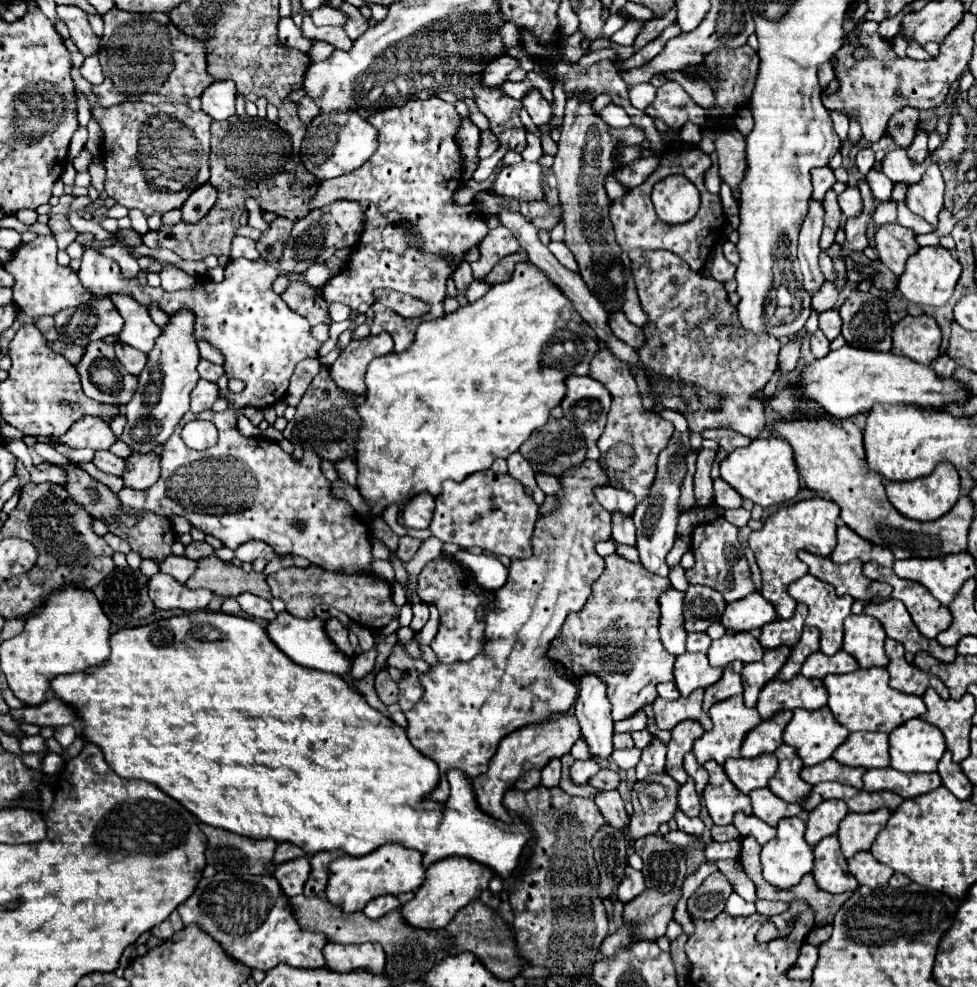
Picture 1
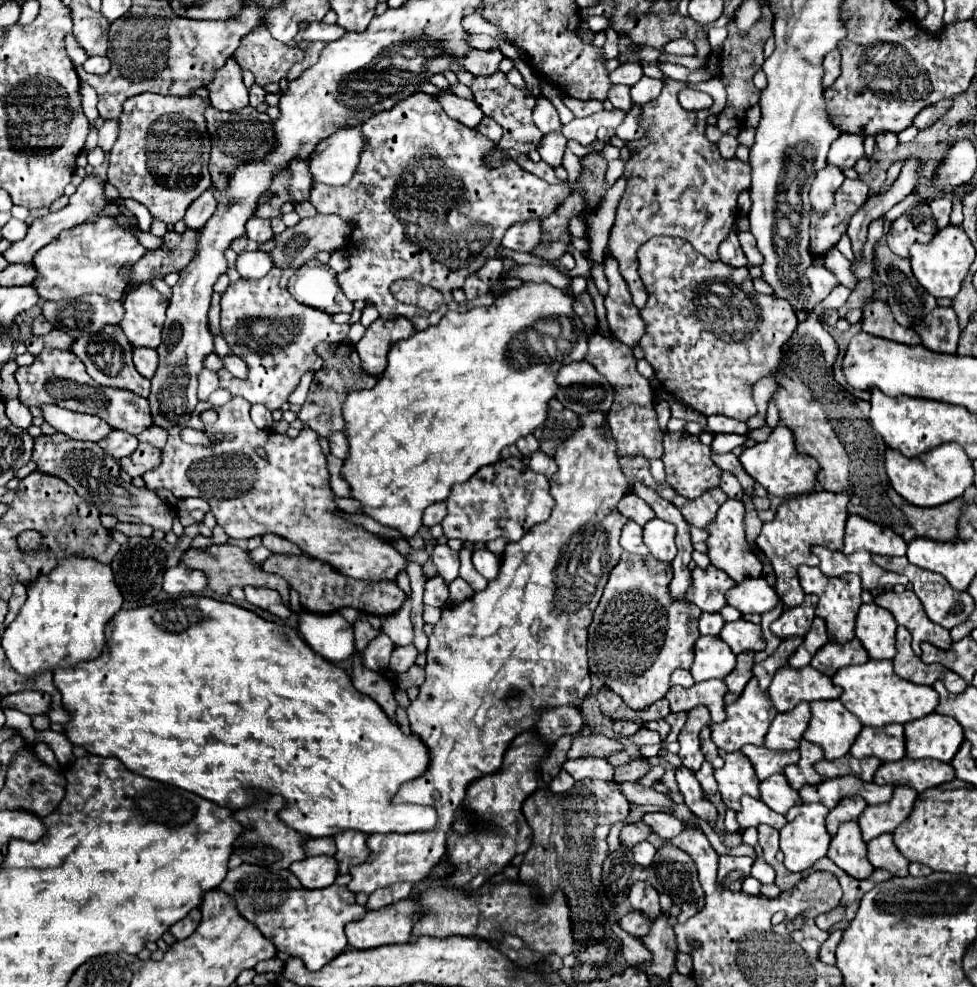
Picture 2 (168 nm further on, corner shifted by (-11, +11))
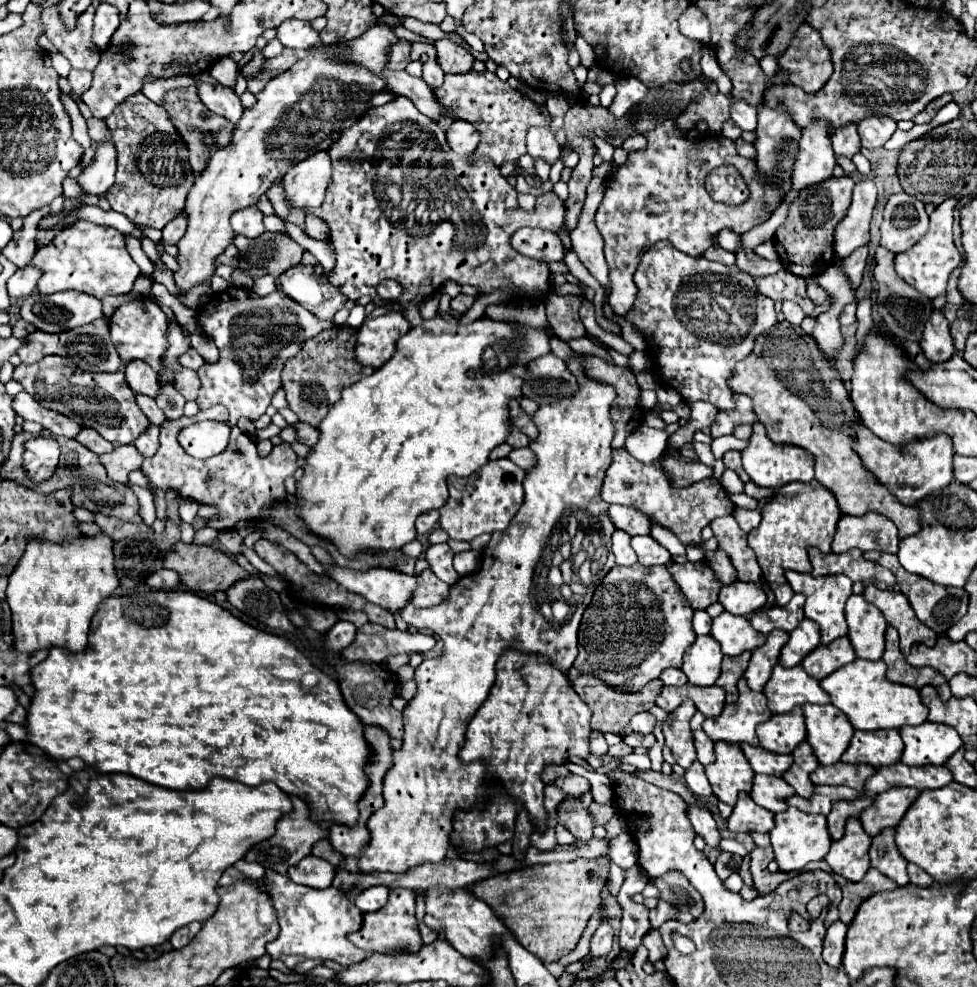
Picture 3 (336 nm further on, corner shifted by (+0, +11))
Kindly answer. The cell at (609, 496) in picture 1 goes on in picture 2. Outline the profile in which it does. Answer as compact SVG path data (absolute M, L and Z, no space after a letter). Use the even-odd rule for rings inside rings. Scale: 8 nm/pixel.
M625 494L617 508L623 516L627 516L629 520L635 520L639 526L645 526L649 520L655 518L655 512L651 510L651 506L645 500L639 500L639 496L635 494Z

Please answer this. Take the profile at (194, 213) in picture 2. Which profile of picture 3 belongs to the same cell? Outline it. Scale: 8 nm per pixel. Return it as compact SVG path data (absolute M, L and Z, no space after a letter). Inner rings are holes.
M180 212L170 224L166 224L166 228L162 230L162 238L164 238L166 242L170 242L170 244L176 244L176 242L184 236L184 230L186 230L186 226L188 226L186 220L188 220L188 218L184 216L184 212Z

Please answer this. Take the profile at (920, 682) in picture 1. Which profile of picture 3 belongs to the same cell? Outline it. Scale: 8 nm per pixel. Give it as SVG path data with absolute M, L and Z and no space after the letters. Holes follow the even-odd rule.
M888 626L888 630L886 630L886 652L884 652L882 660L888 666L888 670L886 670L886 678L888 680L912 686L916 690L920 690L922 686L930 684L930 686L934 686L938 690L938 696L944 702L950 700L950 696L952 696L950 694L950 686L948 686L946 678L940 676L940 672L936 672L930 666L916 668L916 666L910 666L906 662L906 658L898 650L898 632L892 626Z

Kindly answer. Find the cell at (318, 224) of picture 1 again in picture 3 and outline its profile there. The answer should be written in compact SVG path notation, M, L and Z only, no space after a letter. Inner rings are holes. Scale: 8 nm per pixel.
M264 232L256 240L236 236L234 244L240 250L240 268L252 278L270 274L278 278L290 266L300 264L304 248L286 232Z

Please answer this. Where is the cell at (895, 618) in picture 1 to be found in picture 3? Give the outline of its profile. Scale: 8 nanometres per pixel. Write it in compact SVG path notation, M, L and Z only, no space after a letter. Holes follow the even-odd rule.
M868 584L864 588L864 598L874 604L886 618L890 626L894 626L900 634L900 650L904 656L908 656L912 644L926 644L934 646L938 640L938 634L932 632L928 626L920 624L916 620L916 614L908 602L908 598L902 592L894 590L880 590L874 584Z

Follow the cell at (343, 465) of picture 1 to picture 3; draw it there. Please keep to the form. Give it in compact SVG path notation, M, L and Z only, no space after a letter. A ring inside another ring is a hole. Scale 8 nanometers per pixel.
M298 422L298 424L296 424L296 430L298 430L298 442L308 444L308 446L312 446L312 444L318 442L318 434L320 434L318 428L312 428L312 426L308 426L308 424Z

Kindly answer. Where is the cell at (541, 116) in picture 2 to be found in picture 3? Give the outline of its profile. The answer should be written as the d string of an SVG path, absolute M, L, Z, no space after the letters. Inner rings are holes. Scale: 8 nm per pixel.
M532 126L532 128L528 130L526 144L528 144L528 154L530 154L532 158L542 156L542 158L548 160L550 164L554 164L556 158L560 156L560 146L558 146L554 134L550 132L550 128Z

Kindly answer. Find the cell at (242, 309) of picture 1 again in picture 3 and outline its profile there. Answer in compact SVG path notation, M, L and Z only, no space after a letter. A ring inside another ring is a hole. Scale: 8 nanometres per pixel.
M230 286L228 290L212 296L198 310L198 322L204 334L216 342L220 360L216 364L202 366L202 386L196 402L200 408L224 404L230 410L230 424L236 424L242 416L258 420L270 406L274 392L282 386L280 372L284 362L296 354L308 338L324 330L332 330L334 326L332 322L312 316L312 312L300 308L300 304L294 300L288 300L288 296L284 296L280 290L268 296L258 296L252 290L236 286ZM280 324L284 324L284 334L280 332Z

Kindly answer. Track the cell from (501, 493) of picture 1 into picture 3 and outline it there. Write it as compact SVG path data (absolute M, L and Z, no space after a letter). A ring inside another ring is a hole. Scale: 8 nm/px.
M508 458L490 460L480 470L472 472L466 478L450 476L448 478L450 498L440 508L440 522L438 522L440 528L452 540L464 540L464 542L470 542L472 538L486 532L488 534L504 532L512 524L516 512L524 502L524 490L522 490L524 478L526 478L526 470L522 470Z

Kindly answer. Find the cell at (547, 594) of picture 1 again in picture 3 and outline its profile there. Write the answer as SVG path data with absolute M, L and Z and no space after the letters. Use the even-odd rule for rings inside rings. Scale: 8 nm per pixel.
M572 360L566 362L570 372L580 382L580 390L572 398L564 398L554 404L544 404L534 414L536 426L540 430L538 438L530 442L530 448L538 456L538 464L534 470L528 472L528 480L524 480L524 504L516 516L520 516L520 524L516 528L508 528L508 532L494 532L490 544L482 550L482 564L480 570L472 576L462 576L452 588L444 602L432 608L416 608L414 604L408 604L408 608L402 610L402 616L408 624L414 624L416 628L422 628L424 632L430 632L436 638L444 640L444 650L440 656L432 660L422 660L422 664L416 668L414 682L416 682L416 694L402 710L404 718L404 736L402 736L402 748L392 754L394 764L384 776L384 806L376 810L368 820L370 830L370 842L364 848L362 858L358 860L358 870L364 874L370 872L406 872L408 868L422 864L422 862L440 862L448 848L448 836L452 830L452 814L458 808L472 808L476 804L476 792L484 780L486 774L486 762L474 760L470 764L464 764L460 760L460 748L464 744L466 728L480 704L486 700L494 680L496 680L496 662L506 650L516 650L522 654L540 654L550 660L554 668L568 674L568 670L574 664L574 658L578 654L578 626L582 612L586 610L592 601L593 593L586 593L588 604L578 606L572 614L568 614L566 622L562 626L554 626L548 622L540 612L544 606L548 606L548 600L552 600L552 592L548 596L548 548L552 548L552 542L556 542L556 528L560 526L560 518L570 518L580 510L588 510L592 520L598 520L602 536L612 536L616 530L614 524L608 518L608 502L602 500L600 490L606 476L606 470L612 462L612 436L614 436L614 422L610 418L612 400L616 398L616 392L612 386L588 380L584 372L580 372L580 364L572 364Z

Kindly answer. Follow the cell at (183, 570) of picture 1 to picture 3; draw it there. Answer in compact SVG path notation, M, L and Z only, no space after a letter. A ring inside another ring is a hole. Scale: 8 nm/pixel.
M206 526L195 532L193 543L202 545L211 543L218 537L218 531Z

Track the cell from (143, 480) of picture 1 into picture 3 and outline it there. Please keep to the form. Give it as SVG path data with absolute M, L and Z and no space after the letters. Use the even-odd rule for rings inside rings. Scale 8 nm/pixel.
M134 444L120 445L112 450L110 454L100 456L100 462L106 468L108 476L116 482L122 482L122 484L128 482L128 474L132 470L140 468L142 460L144 460L144 456L136 450Z

